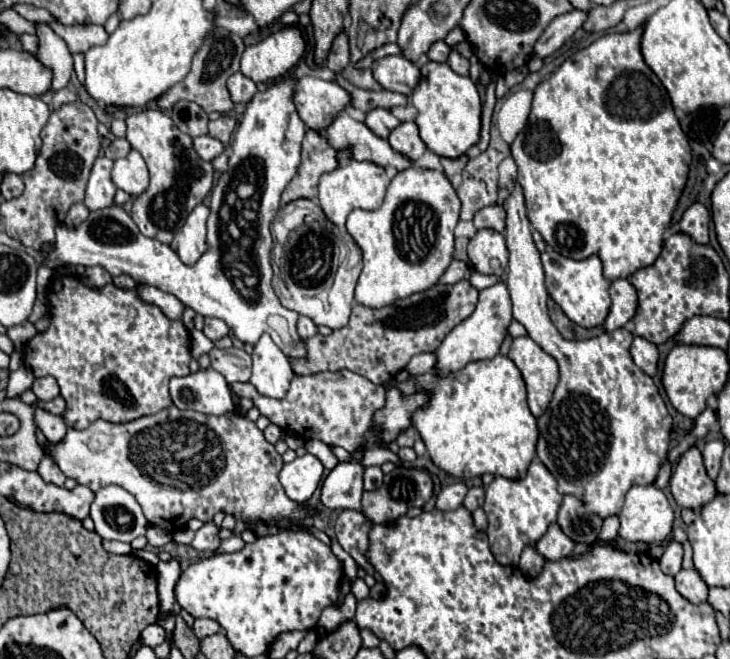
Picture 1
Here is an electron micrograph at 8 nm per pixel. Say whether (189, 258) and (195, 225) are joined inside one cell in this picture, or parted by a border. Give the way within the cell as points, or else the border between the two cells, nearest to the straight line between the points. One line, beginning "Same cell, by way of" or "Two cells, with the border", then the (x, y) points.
Same cell, by way of (189, 242)

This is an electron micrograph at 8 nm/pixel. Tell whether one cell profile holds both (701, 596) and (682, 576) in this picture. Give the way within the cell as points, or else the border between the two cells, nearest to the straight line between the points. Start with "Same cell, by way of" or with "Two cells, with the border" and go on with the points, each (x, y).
Same cell, by way of (695, 583)

